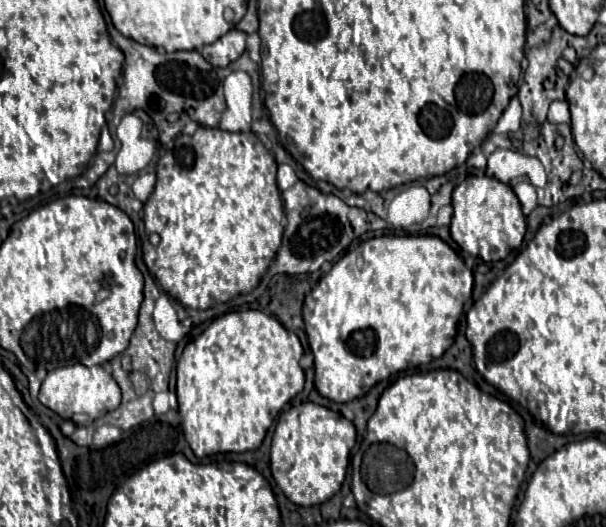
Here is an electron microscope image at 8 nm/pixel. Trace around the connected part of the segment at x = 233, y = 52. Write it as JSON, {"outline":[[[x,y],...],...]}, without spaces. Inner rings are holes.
{"outline":[[[233,28],[225,36],[221,36],[217,42],[203,46],[201,54],[207,62],[225,68],[245,52],[245,48],[247,48],[245,40],[247,40],[247,34]]]}

